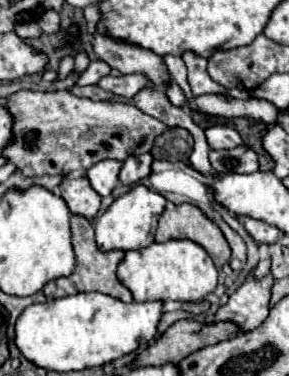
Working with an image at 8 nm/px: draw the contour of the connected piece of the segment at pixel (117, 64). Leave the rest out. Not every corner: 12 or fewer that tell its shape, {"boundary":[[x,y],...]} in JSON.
{"boundary":[[94,33],[92,49],[122,75],[144,73],[156,87],[170,79],[150,49]]}

